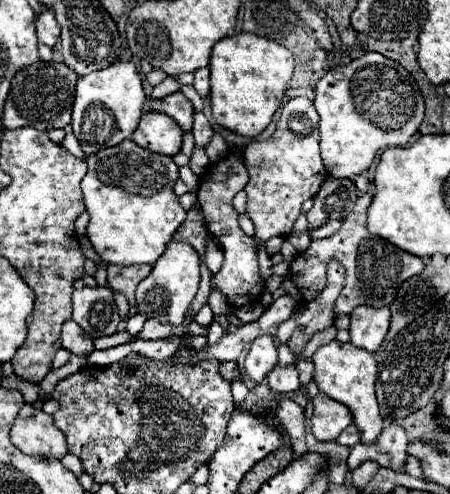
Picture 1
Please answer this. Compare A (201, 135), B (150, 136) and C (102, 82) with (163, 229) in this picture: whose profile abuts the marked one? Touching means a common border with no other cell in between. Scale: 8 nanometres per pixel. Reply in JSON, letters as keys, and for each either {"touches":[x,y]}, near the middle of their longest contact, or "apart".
{"A":"apart","B":{"touches":[149,149]},"C":{"touches":[108,147]}}

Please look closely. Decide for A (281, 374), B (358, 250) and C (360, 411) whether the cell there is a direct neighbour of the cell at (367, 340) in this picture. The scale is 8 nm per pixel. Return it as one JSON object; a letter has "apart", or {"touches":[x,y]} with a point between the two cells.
{"A":"apart","B":{"touches":[368,305]},"C":{"touches":[361,347]}}

